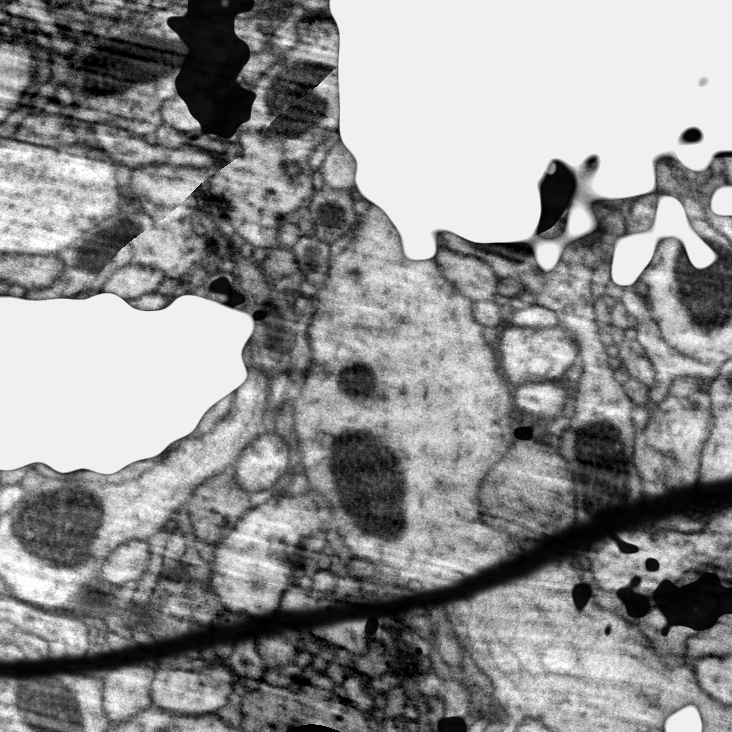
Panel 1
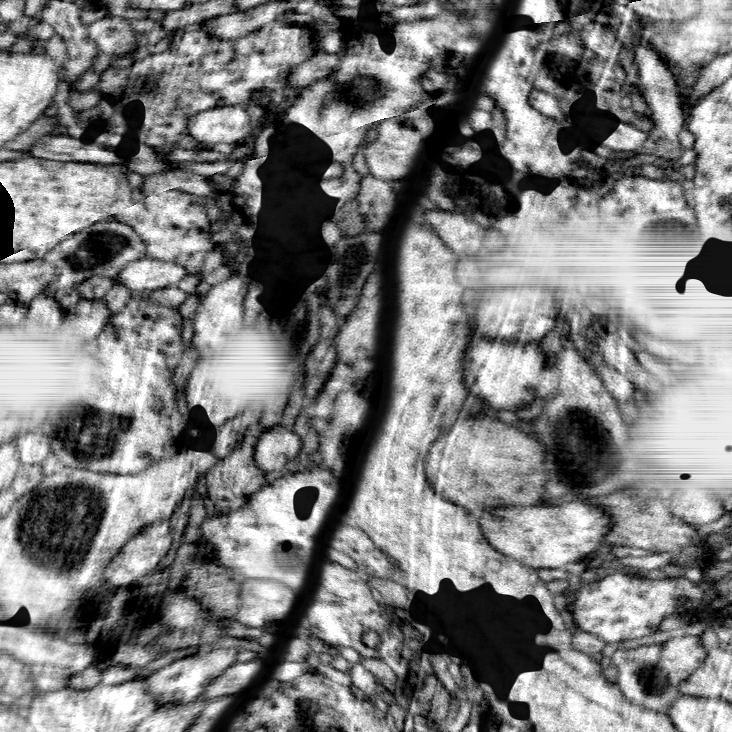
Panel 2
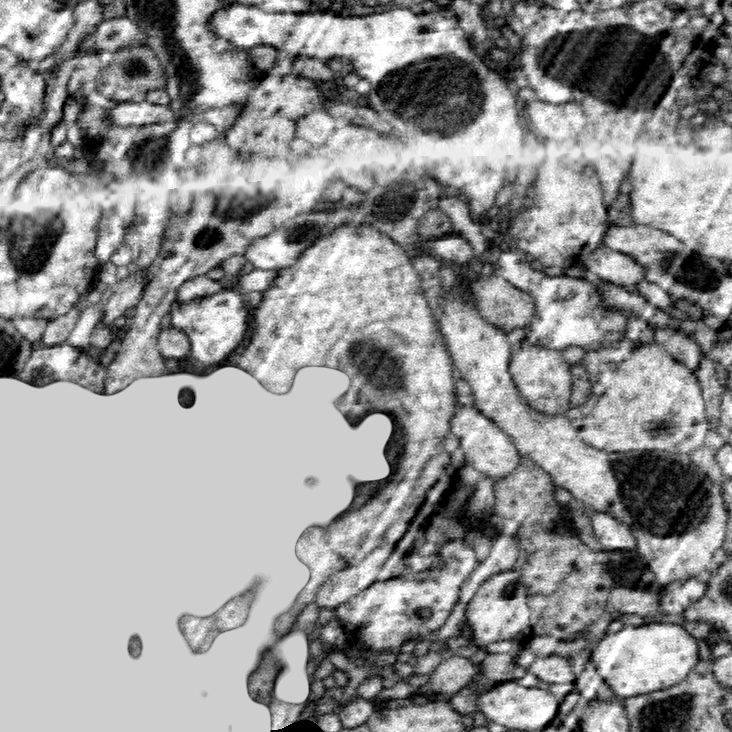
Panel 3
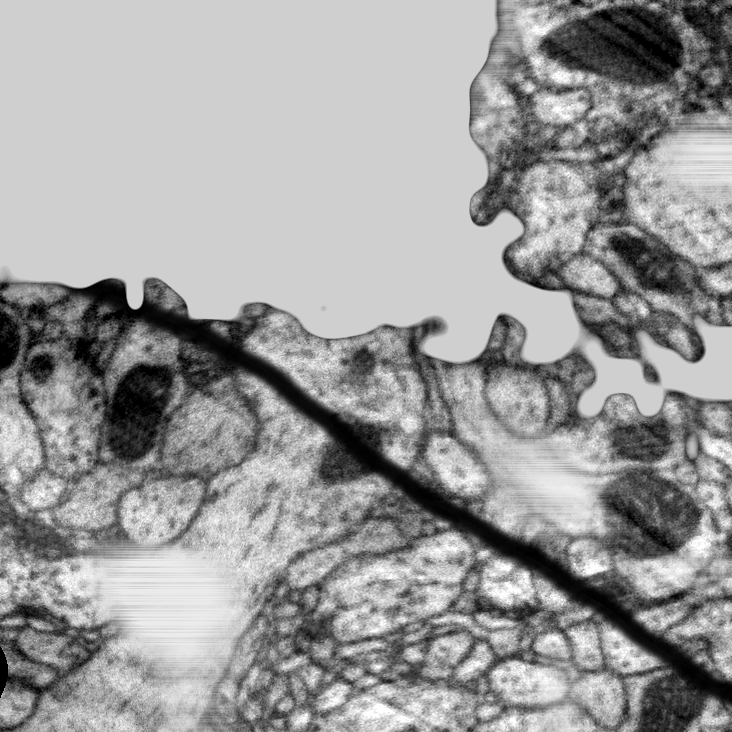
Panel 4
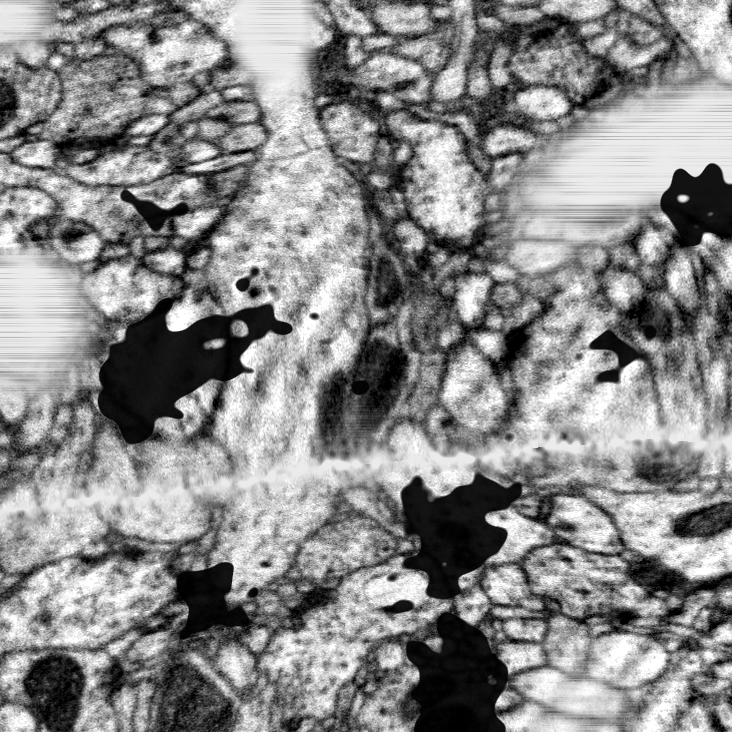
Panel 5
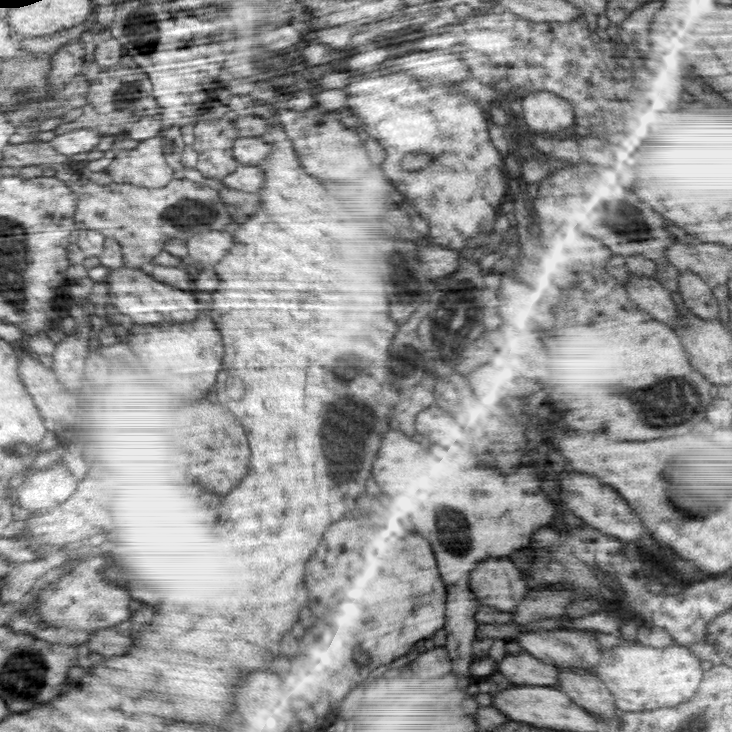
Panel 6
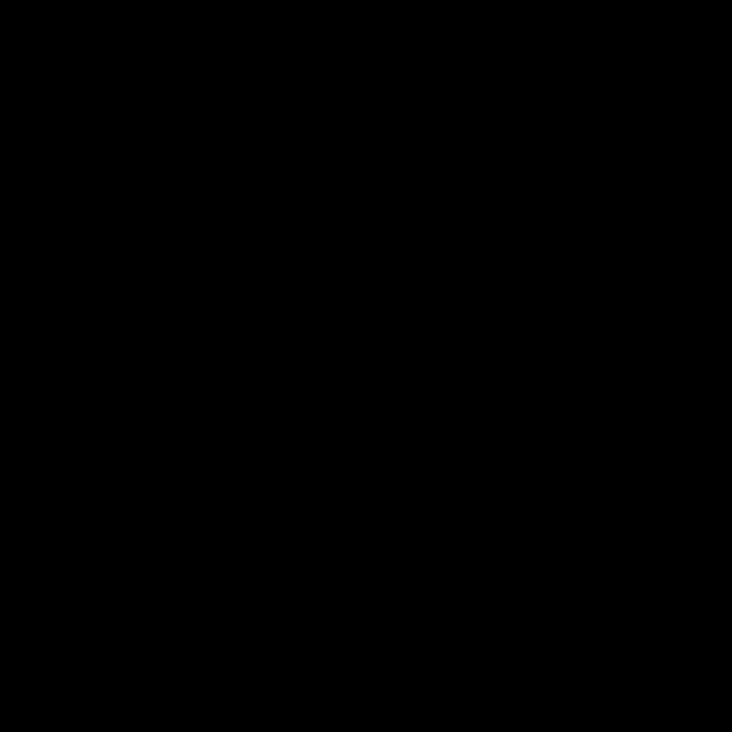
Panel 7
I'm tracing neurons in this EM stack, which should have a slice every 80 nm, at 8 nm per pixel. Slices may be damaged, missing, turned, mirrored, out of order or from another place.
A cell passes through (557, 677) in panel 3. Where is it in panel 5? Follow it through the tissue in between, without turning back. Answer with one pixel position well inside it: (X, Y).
(512, 657)

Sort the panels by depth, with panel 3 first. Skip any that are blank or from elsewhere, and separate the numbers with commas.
3, 4, 1, 2, 6, 5

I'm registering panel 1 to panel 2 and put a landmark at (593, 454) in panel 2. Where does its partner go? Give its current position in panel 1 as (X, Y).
(612, 472)

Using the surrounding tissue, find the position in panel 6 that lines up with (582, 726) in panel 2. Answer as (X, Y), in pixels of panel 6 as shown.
(102, 723)

